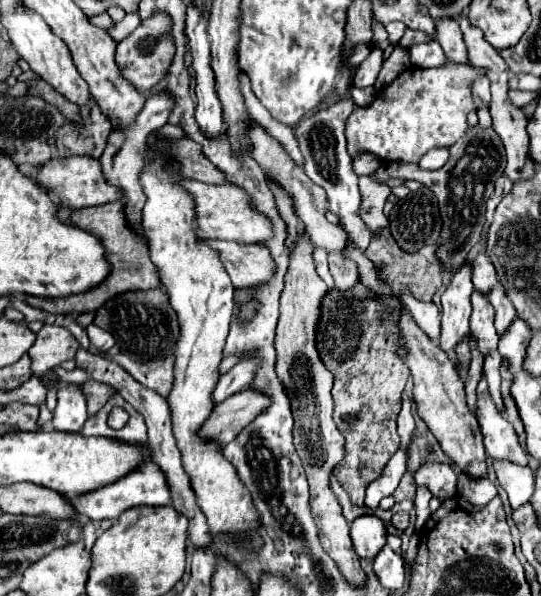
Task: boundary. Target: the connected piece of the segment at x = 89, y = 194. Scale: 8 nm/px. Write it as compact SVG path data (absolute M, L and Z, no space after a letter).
M77 155L77 157L63 157L63 159L51 159L41 167L41 173L37 177L37 183L43 185L47 191L53 191L59 197L61 205L67 205L69 209L81 209L81 207L93 207L93 205L105 205L111 201L121 201L123 191L117 185L111 185L103 171L99 159Z

